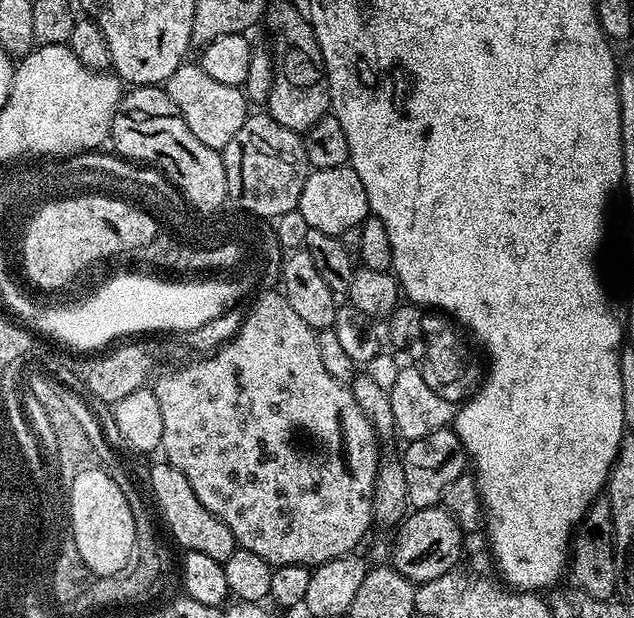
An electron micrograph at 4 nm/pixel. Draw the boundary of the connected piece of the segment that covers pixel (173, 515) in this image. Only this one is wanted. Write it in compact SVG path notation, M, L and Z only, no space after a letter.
M161 462L153 466L148 480L152 483L153 497L151 496L151 499L154 504L154 499L156 499L156 504L160 507L160 512L164 515L164 520L168 523L173 538L181 544L181 549L206 554L221 562L230 558L230 554L234 554L238 545L230 526L226 526L226 522L210 514L210 510L206 510L206 506L198 502L198 494L190 490L190 482L186 482L186 474L182 474L182 470L178 470L167 462Z

